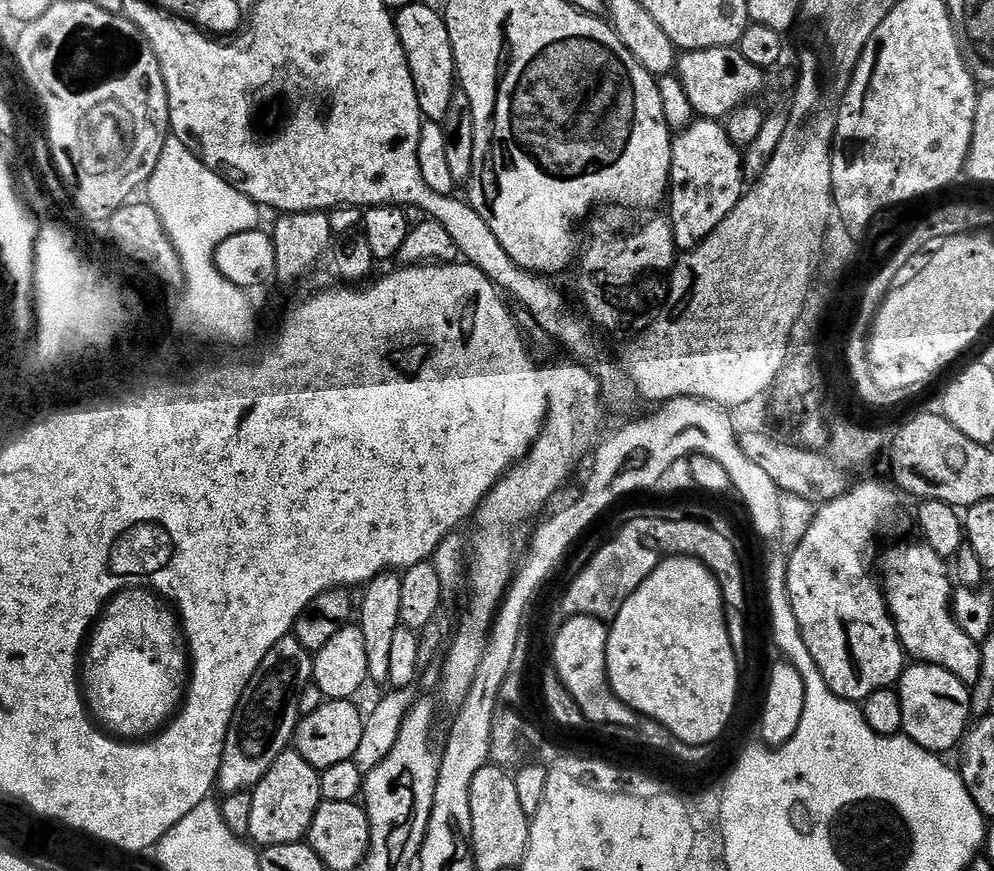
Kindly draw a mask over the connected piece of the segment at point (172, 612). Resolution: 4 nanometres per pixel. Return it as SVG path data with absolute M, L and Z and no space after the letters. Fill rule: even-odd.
M139 587L121 590L108 601L91 629L82 656L82 695L86 707L109 733L120 738L148 738L159 733L177 715L190 684L190 644L177 609L155 591L139 592L136 588Z

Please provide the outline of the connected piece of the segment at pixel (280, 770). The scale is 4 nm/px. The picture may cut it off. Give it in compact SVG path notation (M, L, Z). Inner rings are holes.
M289 750L276 759L272 769L256 783L251 793L248 836L257 845L269 846L303 841L322 802L320 772L312 768L310 762L306 762L306 758L299 756L295 750Z

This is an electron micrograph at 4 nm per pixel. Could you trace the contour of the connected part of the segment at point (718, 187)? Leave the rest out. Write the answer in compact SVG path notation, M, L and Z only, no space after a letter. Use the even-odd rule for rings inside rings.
M703 118L695 121L672 141L672 183L667 215L677 249L681 253L697 248L705 238L738 206L746 191L744 168L740 165L741 151L728 137L723 123Z

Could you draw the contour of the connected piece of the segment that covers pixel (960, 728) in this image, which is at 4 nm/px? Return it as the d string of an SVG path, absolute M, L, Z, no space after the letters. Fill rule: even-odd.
M923 662L909 663L898 681L898 691L902 702L902 732L909 740L937 754L945 754L963 741L970 728L972 693L969 685L950 674L950 670Z

